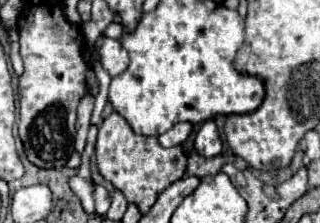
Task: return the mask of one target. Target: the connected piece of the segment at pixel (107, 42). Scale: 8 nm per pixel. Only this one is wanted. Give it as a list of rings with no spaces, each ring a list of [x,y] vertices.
[[[104,39],[100,47],[100,63],[110,73],[110,77],[118,77],[122,71],[126,71],[130,59],[128,51],[120,45],[116,39]]]

